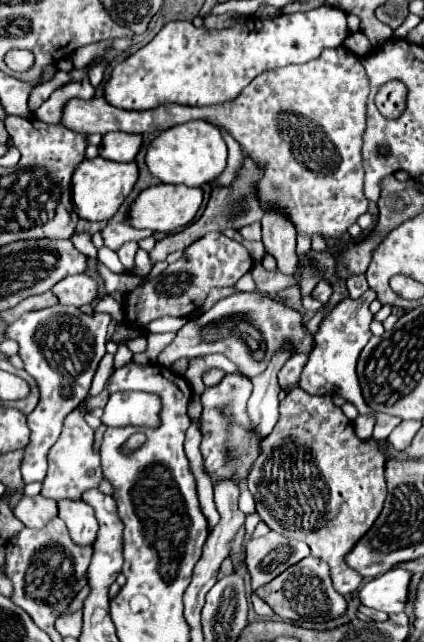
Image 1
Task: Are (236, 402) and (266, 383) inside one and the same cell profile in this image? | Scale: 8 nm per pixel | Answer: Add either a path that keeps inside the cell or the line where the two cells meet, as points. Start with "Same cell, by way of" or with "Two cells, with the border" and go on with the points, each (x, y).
Two cells, with the border (251, 380), (253, 388), (251, 390), (250, 400), (247, 404), (247, 414), (250, 416), (251, 419), (252, 433), (255, 433), (256, 437), (262, 439)

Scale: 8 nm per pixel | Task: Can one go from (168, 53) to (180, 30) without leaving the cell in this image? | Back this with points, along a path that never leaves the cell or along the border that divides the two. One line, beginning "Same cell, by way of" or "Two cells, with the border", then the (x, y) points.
Same cell, by way of (170, 53)

